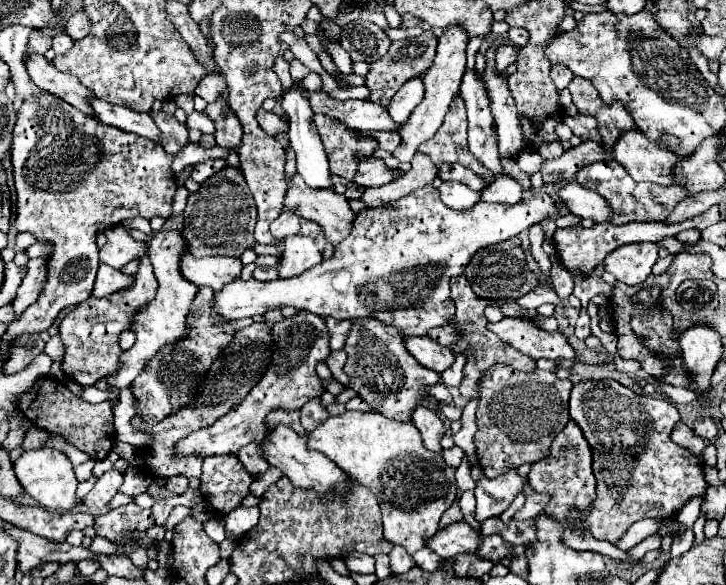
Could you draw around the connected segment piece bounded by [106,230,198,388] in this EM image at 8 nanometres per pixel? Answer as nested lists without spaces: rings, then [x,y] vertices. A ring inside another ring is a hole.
[[[160,230],[152,238],[136,232],[136,238],[148,242],[148,256],[152,260],[154,274],[160,280],[160,286],[158,286],[156,298],[134,316],[132,330],[136,334],[136,344],[122,354],[120,370],[114,376],[106,378],[108,384],[112,384],[116,388],[128,388],[132,384],[132,380],[144,370],[144,364],[148,360],[152,360],[152,356],[156,356],[156,352],[160,348],[164,348],[168,344],[176,344],[176,340],[182,340],[184,336],[188,336],[188,312],[192,306],[192,298],[198,292],[198,288],[192,282],[184,280],[180,274],[178,262],[180,262],[180,254],[184,252],[184,238],[180,236],[180,232]]]

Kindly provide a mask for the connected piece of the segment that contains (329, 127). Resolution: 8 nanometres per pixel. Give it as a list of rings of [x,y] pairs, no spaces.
[[[314,116],[314,124],[330,160],[330,172],[352,182],[360,158],[370,156],[376,150],[376,140],[368,140],[368,136],[354,136],[354,130],[324,116]]]

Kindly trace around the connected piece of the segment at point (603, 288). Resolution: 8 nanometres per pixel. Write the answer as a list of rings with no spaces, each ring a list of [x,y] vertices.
[[[590,274],[590,276],[574,276],[574,296],[580,298],[582,306],[586,306],[596,294],[610,296],[612,294],[612,286],[602,282],[594,274]]]

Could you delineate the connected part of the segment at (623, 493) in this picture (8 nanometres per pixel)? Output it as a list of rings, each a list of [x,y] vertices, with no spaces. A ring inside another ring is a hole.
[[[612,378],[584,380],[574,384],[570,392],[570,416],[582,428],[594,456],[596,474],[596,500],[586,516],[586,524],[596,540],[606,540],[616,544],[624,532],[642,518],[668,518],[678,514],[688,500],[702,496],[706,492],[704,464],[690,450],[672,442],[670,432],[680,420],[676,406],[658,396],[642,396],[634,390],[622,386]]]

